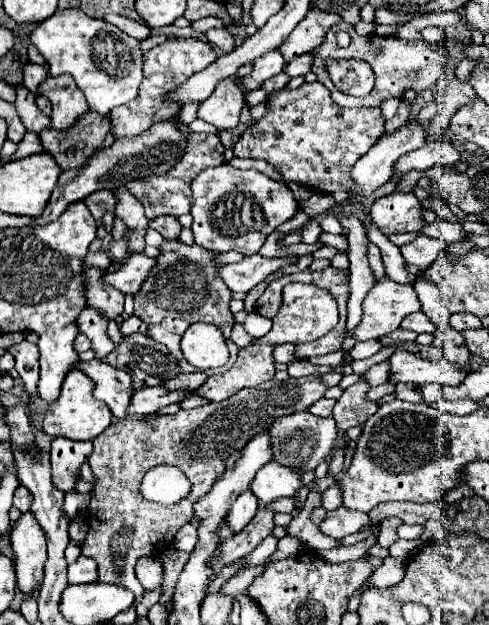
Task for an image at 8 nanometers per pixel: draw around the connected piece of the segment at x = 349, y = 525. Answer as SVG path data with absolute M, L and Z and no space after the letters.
M339 507L335 511L329 511L327 517L323 519L323 523L319 525L319 531L327 537L333 539L343 539L345 535L357 533L359 527L367 525L371 519L367 513L359 513L359 511L349 511L345 507Z

